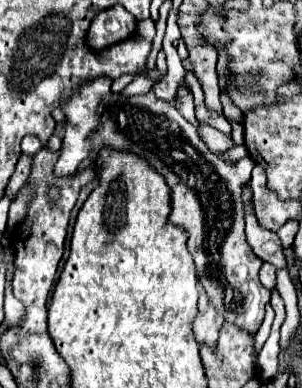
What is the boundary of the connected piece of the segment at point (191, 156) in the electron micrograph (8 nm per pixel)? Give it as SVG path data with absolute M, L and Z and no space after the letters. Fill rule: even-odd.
M111 78L89 80L75 96L63 100L61 110L67 124L61 156L55 162L53 174L73 174L77 166L91 154L91 150L99 152L103 146L129 150L143 156L159 174L165 176L171 188L169 220L187 228L189 232L187 248L195 260L197 276L205 294L227 322L233 322L247 332L257 332L271 292L257 278L263 262L251 252L245 238L245 210L241 194L245 182L251 178L253 160L245 156L233 166L221 156L213 154L197 136L197 130L169 102L167 106L157 106L157 112L117 104L117 98L111 92L111 82Z

